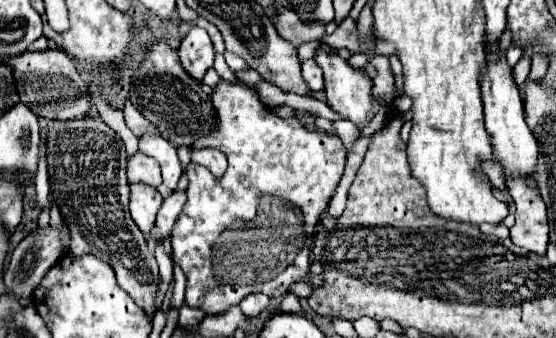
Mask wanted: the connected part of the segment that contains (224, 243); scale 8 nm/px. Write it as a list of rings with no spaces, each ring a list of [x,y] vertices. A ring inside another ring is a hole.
[[[220,81],[216,87],[214,87],[214,93],[210,95],[212,99],[212,105],[216,107],[216,119],[218,119],[218,125],[216,125],[216,131],[212,131],[212,135],[206,135],[204,139],[198,139],[194,149],[204,149],[204,147],[212,147],[212,149],[220,149],[224,151],[226,157],[228,157],[228,171],[224,173],[224,177],[214,177],[208,169],[200,167],[200,165],[194,165],[190,163],[186,173],[188,173],[188,179],[190,179],[190,185],[188,185],[188,201],[172,229],[172,251],[174,251],[174,257],[178,261],[178,265],[182,267],[182,271],[186,273],[186,279],[188,279],[188,285],[186,285],[186,303],[190,307],[196,307],[196,309],[202,309],[204,313],[208,315],[216,315],[216,313],[222,313],[226,311],[228,307],[234,307],[238,305],[246,295],[254,293],[254,291],[288,291],[292,283],[308,283],[312,287],[320,287],[320,283],[324,283],[324,277],[322,275],[314,275],[310,277],[310,247],[312,247],[312,237],[316,233],[316,225],[320,221],[320,215],[322,211],[328,207],[330,203],[330,197],[334,195],[336,187],[338,187],[338,181],[342,177],[342,171],[344,171],[344,161],[346,161],[346,149],[342,145],[342,141],[330,133],[322,133],[322,131],[308,131],[296,117],[288,117],[288,119],[280,119],[270,107],[266,107],[262,101],[260,101],[260,95],[254,87],[246,85],[246,83],[230,83],[230,81]],[[262,199],[276,199],[276,207],[274,205],[262,205],[260,209],[260,203]]]

